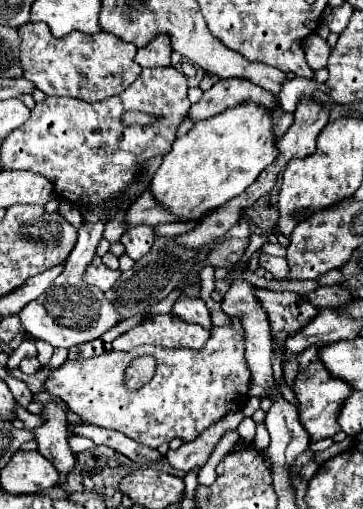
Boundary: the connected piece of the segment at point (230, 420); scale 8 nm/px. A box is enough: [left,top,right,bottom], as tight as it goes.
[166,411,244,471]

